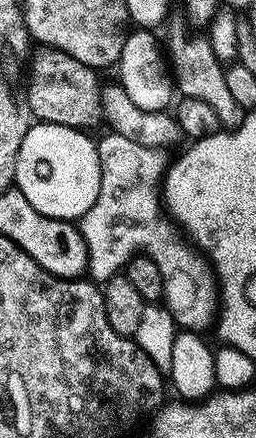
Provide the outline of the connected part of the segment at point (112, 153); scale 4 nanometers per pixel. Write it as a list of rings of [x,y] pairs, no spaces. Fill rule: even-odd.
[[[107,133],[106,139],[98,142],[98,155],[102,161],[102,183],[100,200],[81,219],[82,238],[90,253],[88,274],[95,283],[105,284],[119,277],[137,255],[146,255],[156,266],[164,280],[164,306],[170,311],[178,328],[186,332],[213,331],[220,313],[220,287],[209,261],[183,235],[179,227],[164,213],[164,179],[168,169],[167,155],[160,150],[146,148],[124,136]]]

